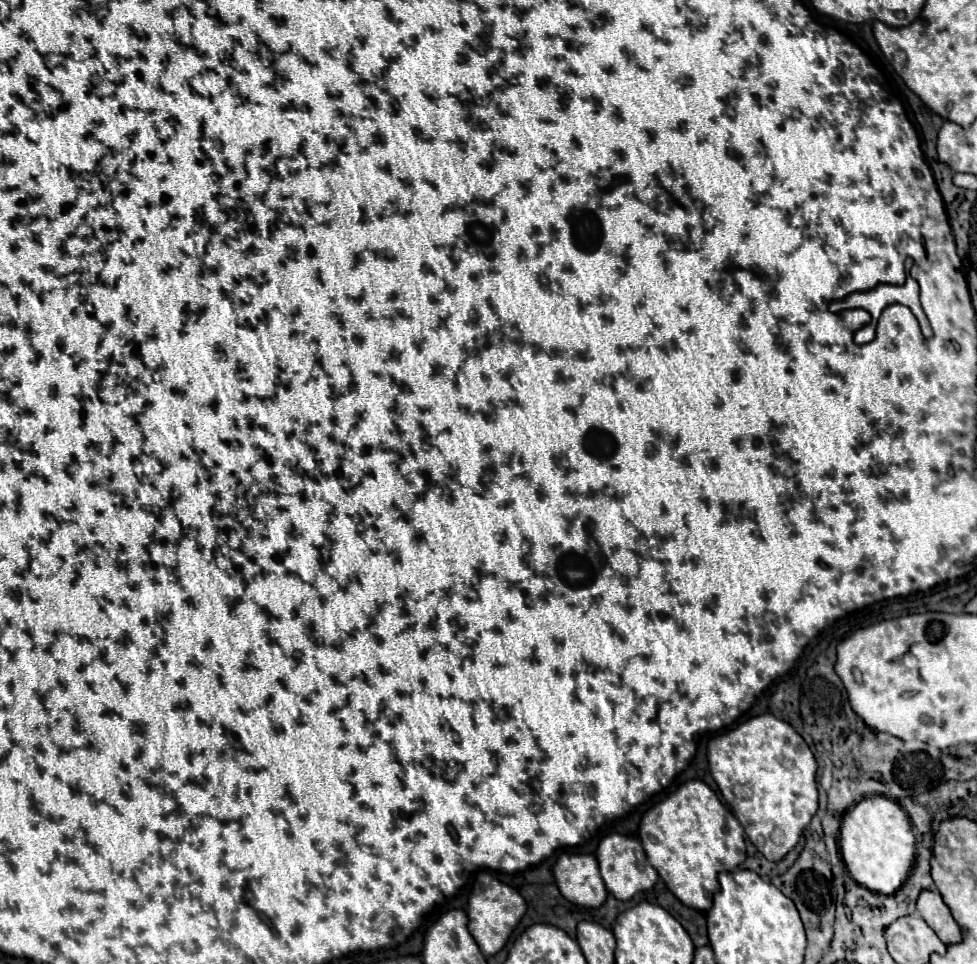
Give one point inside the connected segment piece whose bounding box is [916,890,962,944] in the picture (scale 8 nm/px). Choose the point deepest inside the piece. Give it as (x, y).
(936, 914)

